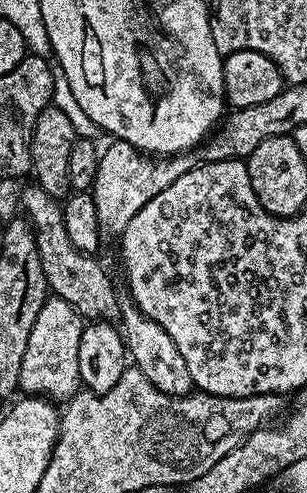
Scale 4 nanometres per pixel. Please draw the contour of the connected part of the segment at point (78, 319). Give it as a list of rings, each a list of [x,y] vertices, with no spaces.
[[[49,297],[43,302],[37,321],[33,321],[33,333],[29,333],[29,349],[25,349],[25,358],[21,361],[20,392],[31,397],[66,401],[80,390],[77,349],[81,345],[84,326],[83,316],[65,300]]]

